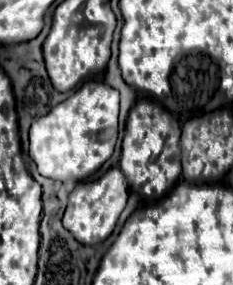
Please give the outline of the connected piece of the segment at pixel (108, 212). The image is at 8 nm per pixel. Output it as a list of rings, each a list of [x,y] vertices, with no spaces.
[[[110,168],[98,180],[88,180],[88,182],[76,184],[76,188],[68,196],[68,206],[66,206],[62,224],[66,226],[66,230],[70,230],[74,234],[74,238],[78,238],[78,242],[90,244],[90,246],[98,244],[112,234],[120,212],[126,206],[126,200],[128,200],[126,178],[120,168]]]

